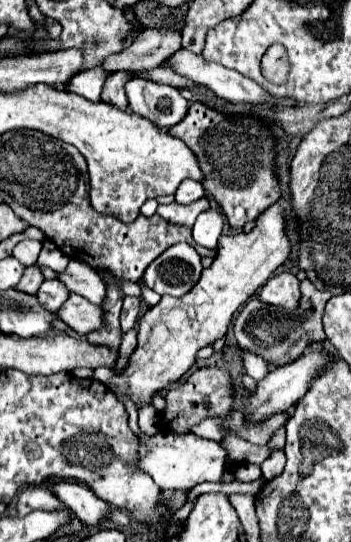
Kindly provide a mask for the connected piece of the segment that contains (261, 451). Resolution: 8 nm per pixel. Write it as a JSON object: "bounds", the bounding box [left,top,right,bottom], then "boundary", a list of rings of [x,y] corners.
{"bounds":[220,429,270,471],"boundary":[[[224,429],[224,439],[220,443],[228,451],[228,457],[226,457],[228,471],[234,471],[244,463],[260,465],[270,455],[270,449],[266,445],[254,445],[254,443],[238,437],[230,429]]]}

